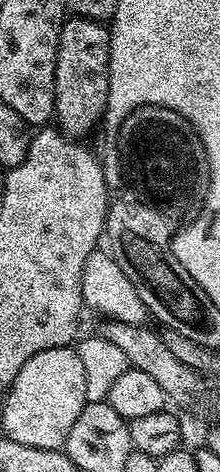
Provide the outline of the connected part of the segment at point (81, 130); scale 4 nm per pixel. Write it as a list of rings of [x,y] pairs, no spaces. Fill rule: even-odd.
[[[74,16],[64,21],[57,44],[54,116],[62,133],[76,140],[83,140],[94,126],[96,129],[102,123],[109,96],[110,59],[111,31],[104,23]]]

